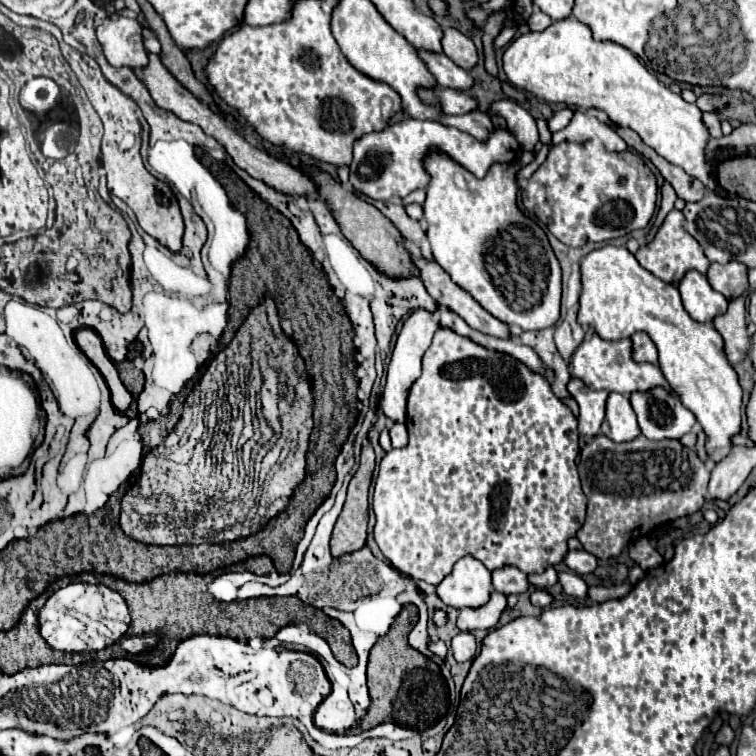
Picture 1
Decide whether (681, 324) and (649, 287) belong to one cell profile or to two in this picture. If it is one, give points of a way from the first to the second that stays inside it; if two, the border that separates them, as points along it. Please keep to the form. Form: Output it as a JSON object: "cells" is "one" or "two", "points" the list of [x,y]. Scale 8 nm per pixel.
{"cells":"one","points":[[659,313]]}

